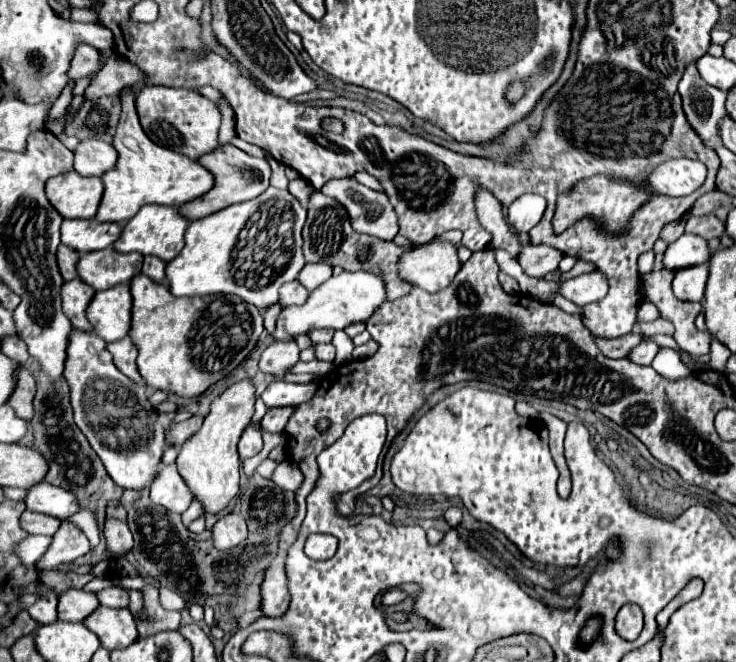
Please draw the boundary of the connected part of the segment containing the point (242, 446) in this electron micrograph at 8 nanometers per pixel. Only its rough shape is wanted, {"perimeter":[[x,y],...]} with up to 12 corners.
{"perimeter":[[254,425],[238,443],[240,459],[254,457],[262,449],[262,433]]}

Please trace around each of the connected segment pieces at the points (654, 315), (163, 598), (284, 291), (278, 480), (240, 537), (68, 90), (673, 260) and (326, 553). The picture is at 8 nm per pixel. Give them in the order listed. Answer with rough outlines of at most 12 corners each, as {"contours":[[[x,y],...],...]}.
{"contours":[[[644,301],[638,309],[636,323],[660,317],[652,303]],[[160,591],[164,609],[184,609],[182,597],[174,591]],[[298,281],[280,287],[280,305],[300,305],[310,291]],[[282,461],[272,481],[286,491],[296,491],[304,481],[298,465]],[[238,513],[220,517],[212,527],[212,541],[228,549],[248,535]],[[71,80],[53,103],[46,122],[64,117],[73,99]],[[682,235],[664,253],[664,269],[678,271],[710,259],[708,243]],[[310,535],[304,546],[311,559],[329,559],[338,539],[332,535]]]}

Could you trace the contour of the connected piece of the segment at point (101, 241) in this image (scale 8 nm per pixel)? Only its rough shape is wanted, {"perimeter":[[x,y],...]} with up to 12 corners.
{"perimeter":[[64,219],[62,243],[83,254],[110,247],[122,223]]}

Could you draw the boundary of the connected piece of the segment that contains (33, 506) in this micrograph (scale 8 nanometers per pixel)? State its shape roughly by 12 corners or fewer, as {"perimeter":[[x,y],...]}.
{"perimeter":[[44,481],[26,491],[30,511],[58,519],[78,511],[72,493]]}

